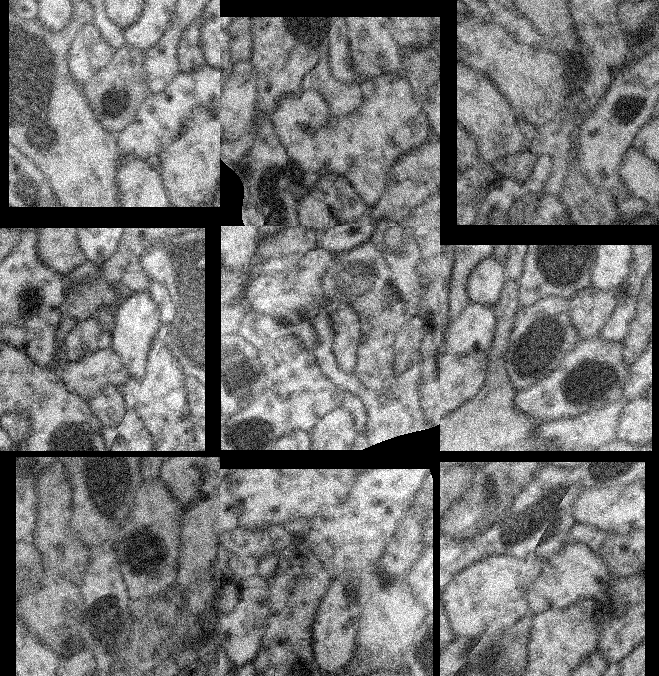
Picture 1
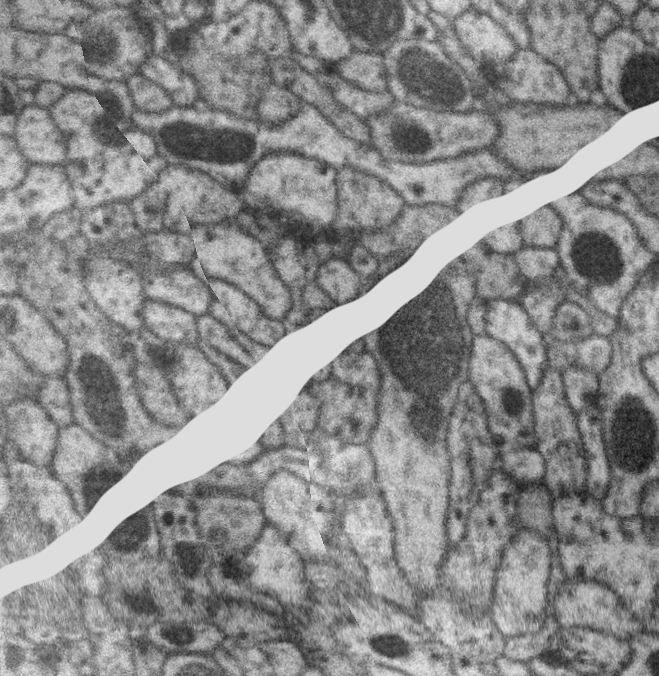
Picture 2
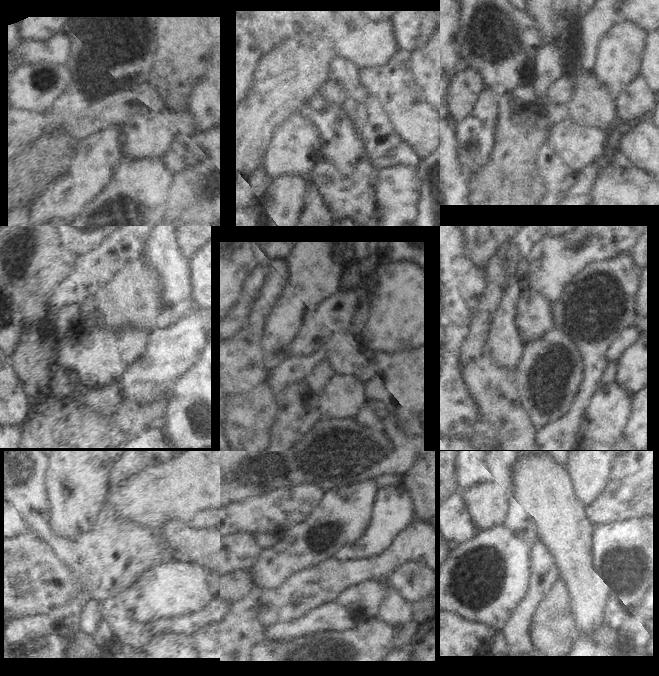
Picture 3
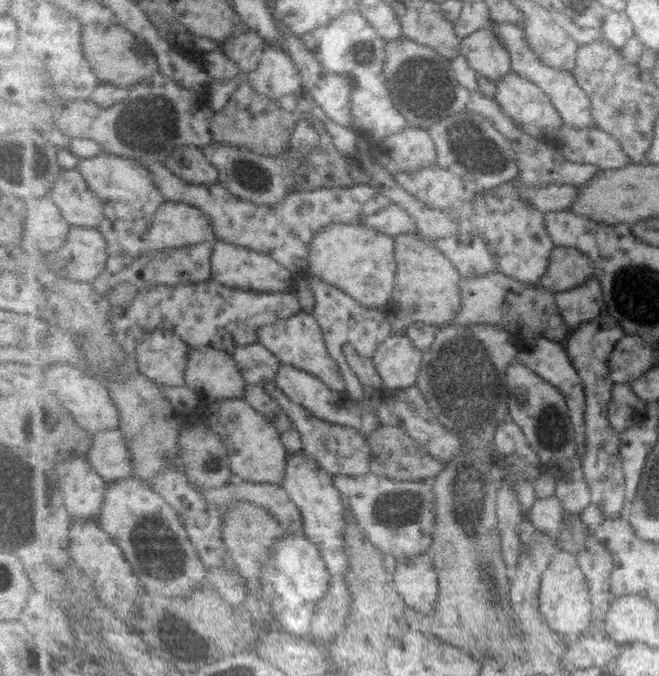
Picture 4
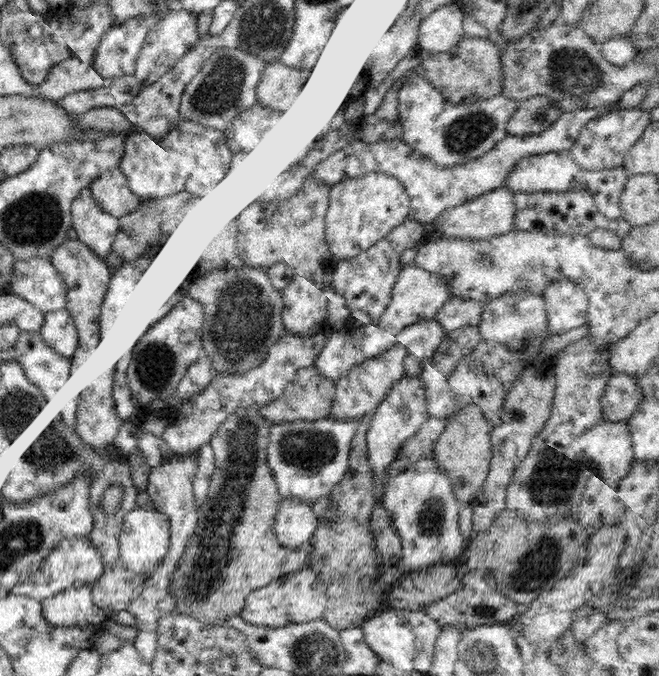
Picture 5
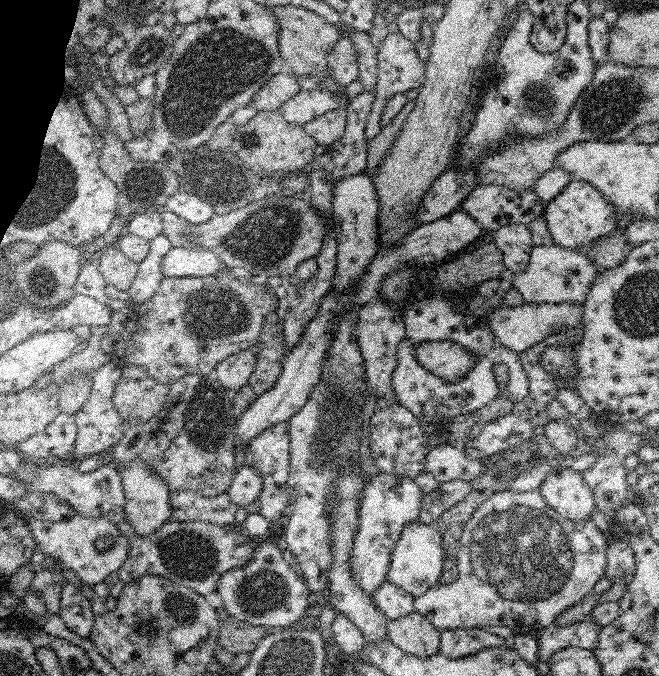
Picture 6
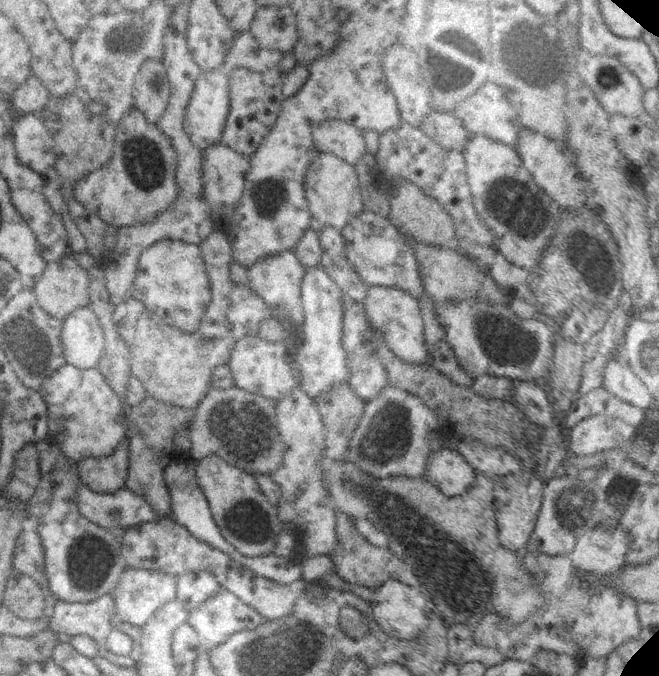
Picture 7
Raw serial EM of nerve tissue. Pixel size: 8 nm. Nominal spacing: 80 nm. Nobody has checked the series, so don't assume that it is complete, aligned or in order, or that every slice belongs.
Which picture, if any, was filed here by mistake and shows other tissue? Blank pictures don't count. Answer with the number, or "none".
6

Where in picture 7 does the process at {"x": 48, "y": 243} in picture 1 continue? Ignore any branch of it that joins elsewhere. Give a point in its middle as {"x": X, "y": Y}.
{"x": 105, "y": 475}

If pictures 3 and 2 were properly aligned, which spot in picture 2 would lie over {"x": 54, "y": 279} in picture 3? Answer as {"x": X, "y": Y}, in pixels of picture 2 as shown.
{"x": 176, "y": 576}

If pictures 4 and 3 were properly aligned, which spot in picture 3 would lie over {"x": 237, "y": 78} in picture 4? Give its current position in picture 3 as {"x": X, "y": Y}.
{"x": 564, "y": 110}

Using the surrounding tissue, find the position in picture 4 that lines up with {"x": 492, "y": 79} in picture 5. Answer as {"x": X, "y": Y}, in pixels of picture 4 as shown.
{"x": 232, "y": 124}

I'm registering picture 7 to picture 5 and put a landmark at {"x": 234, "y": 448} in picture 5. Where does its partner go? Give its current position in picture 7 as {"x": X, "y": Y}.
{"x": 355, "y": 491}

